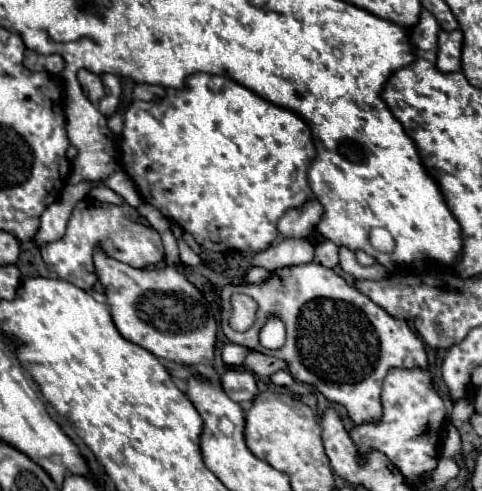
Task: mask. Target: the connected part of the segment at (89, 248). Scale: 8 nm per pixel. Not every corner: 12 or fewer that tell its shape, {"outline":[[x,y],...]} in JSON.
{"outline":[[83,200],[63,238],[41,248],[63,280],[91,292],[93,252],[135,268],[165,260],[149,224]]}

